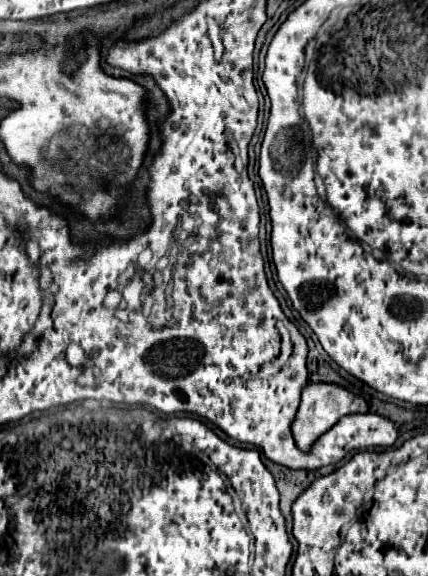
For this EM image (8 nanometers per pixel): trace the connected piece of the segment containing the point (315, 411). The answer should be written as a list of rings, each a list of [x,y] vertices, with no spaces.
[[[309,383],[303,393],[301,393],[301,403],[299,403],[299,409],[297,409],[297,415],[295,415],[295,421],[291,425],[291,433],[293,433],[293,439],[295,439],[295,445],[303,451],[303,453],[311,453],[315,441],[325,433],[329,431],[341,417],[345,415],[353,415],[353,413],[367,413],[367,403],[349,393],[347,389],[339,387],[339,385],[333,385],[333,383]]]

